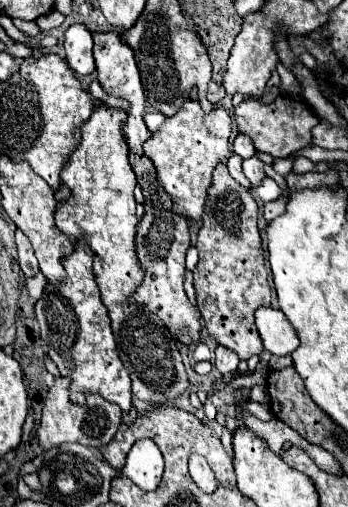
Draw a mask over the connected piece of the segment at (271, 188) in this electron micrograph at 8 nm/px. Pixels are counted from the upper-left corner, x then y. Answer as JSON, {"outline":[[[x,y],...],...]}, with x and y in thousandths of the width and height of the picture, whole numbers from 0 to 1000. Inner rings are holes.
{"outline":[[[761,349],[756,353],[756,365],[750,369],[727,369],[733,377],[733,389],[744,396],[796,396],[796,389],[807,389],[807,369],[779,353],[779,349]]]}

